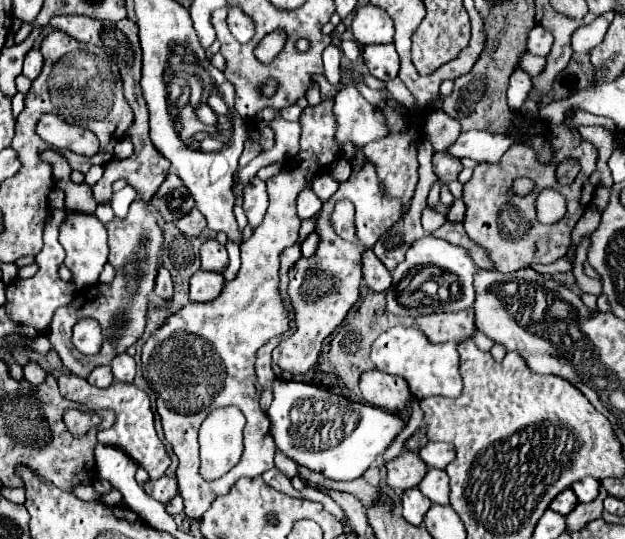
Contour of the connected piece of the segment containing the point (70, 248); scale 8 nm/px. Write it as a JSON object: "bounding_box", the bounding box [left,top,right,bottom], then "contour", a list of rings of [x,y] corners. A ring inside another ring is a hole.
{"bounding_box":[60,212,108,290],"contour":[[[66,212],[66,218],[62,220],[62,226],[60,226],[60,244],[66,250],[64,266],[74,274],[72,282],[76,284],[78,290],[98,284],[98,274],[102,272],[106,258],[108,258],[108,242],[106,240],[108,240],[106,226],[94,214]]]}

